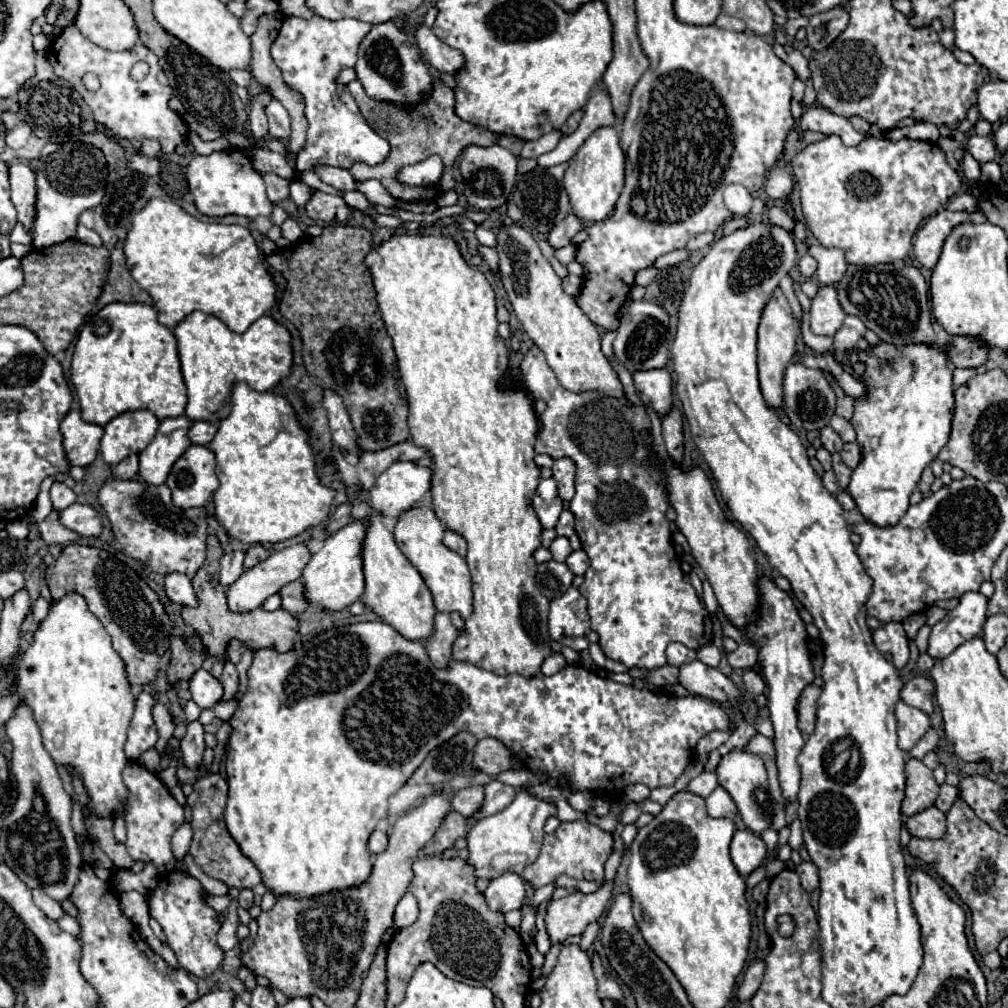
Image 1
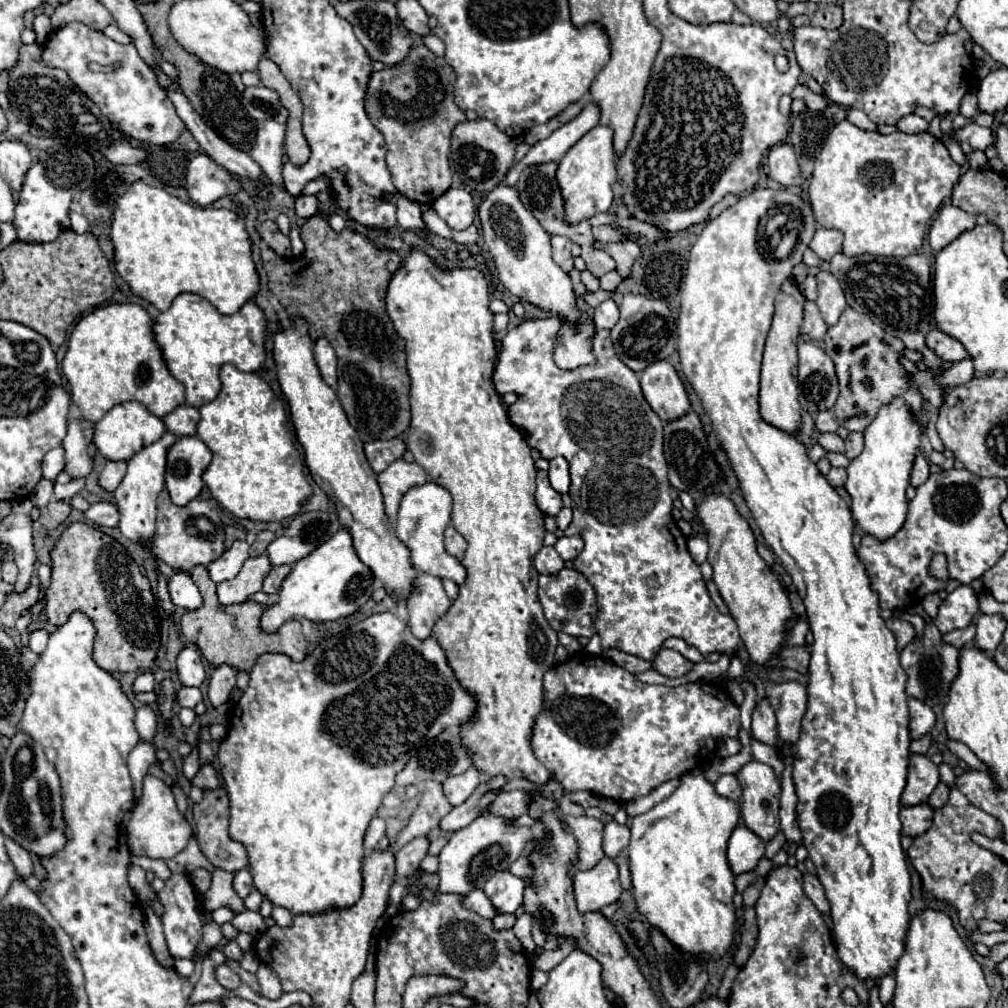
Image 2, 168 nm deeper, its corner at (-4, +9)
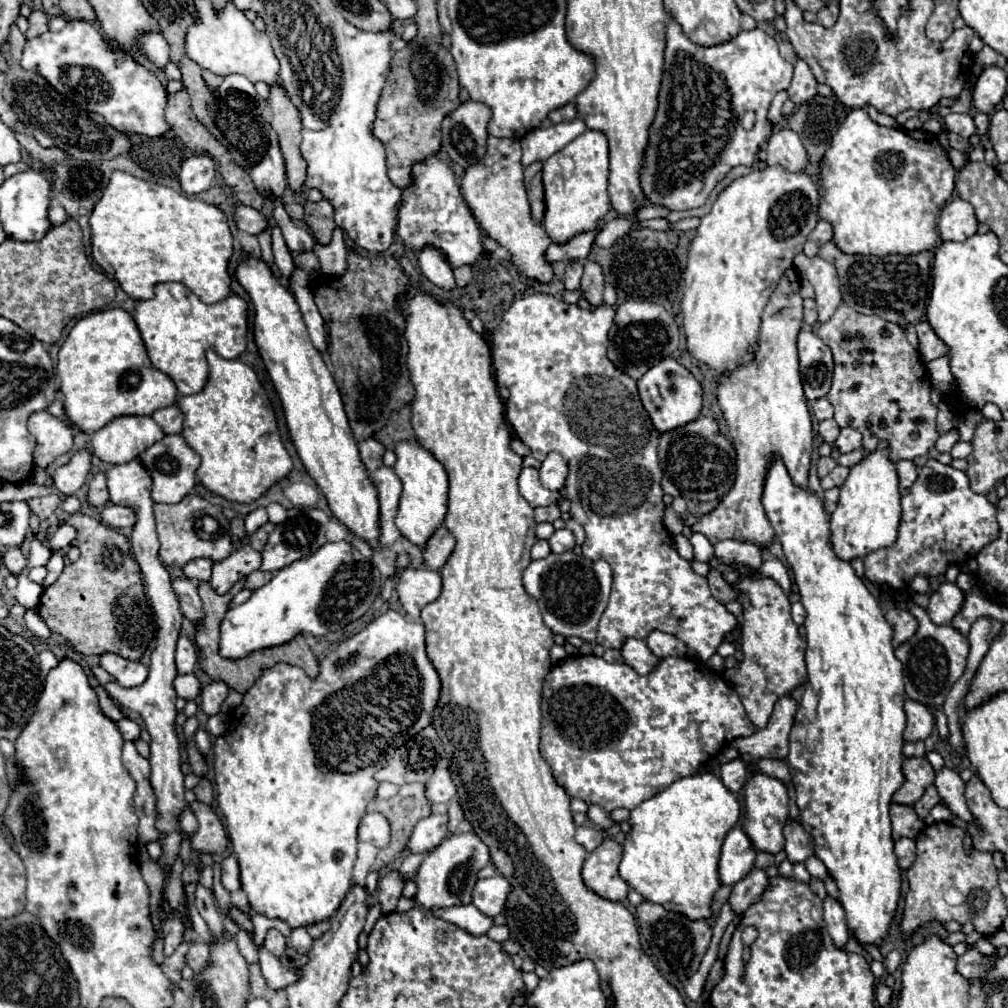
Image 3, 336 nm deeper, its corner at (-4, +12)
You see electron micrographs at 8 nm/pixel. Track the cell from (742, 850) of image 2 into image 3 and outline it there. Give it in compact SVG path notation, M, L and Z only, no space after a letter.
M734 826L724 844L722 844L722 854L718 862L718 878L722 884L736 884L742 880L754 866L756 850L752 848L752 842L744 834L740 826Z

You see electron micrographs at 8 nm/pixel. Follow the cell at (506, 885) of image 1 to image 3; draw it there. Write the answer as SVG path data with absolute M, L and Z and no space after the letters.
M492 876L476 882L472 892L472 904L486 916L494 918L504 910L506 896L510 892L510 882L504 876Z

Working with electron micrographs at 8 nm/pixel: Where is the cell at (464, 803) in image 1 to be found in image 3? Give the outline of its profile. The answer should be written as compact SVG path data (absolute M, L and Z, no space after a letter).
M438 768L430 782L426 784L426 790L424 790L424 796L430 800L430 804L438 804L438 802L448 802L450 798L454 798L456 794L456 788L452 784L452 776L448 770L444 768Z

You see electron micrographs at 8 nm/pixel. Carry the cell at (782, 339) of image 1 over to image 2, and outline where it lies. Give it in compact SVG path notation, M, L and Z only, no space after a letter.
M786 279L776 297L776 311L774 311L770 333L766 337L762 375L760 375L760 415L770 425L784 431L794 431L802 421L800 403L798 403L798 381L796 381L798 375L796 343L800 337L802 307L804 307L804 295L800 293L800 289L792 279Z

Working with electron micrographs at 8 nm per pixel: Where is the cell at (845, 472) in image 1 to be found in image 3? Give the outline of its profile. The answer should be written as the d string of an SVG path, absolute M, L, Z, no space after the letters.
M822 420L820 422L820 436L828 442L828 444L832 444L836 438L838 438L838 434L840 434L840 428L838 428L838 424L836 424L836 420Z

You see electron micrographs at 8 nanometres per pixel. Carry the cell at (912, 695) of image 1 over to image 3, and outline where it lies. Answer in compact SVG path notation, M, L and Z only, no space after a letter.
M912 606L910 612L916 616L920 626L918 626L916 634L908 642L898 646L896 652L894 652L896 658L904 666L906 696L916 700L916 702L934 704L934 706L940 708L944 704L946 694L950 692L950 688L962 676L962 672L966 668L966 658L968 658L970 644L968 644L966 636L962 636L954 626L950 626L950 624L944 624L944 626L934 624L924 608Z

